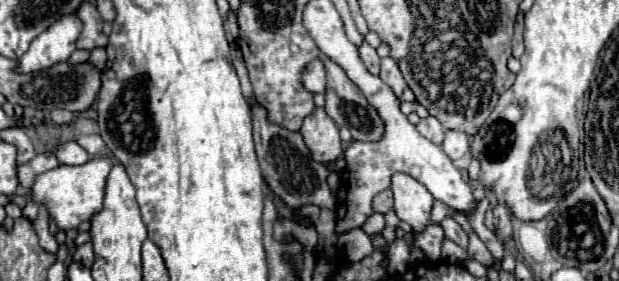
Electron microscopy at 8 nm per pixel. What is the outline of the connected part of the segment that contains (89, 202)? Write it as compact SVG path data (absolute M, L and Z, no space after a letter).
M107 154L93 156L87 164L81 164L81 166L61 164L57 168L37 176L37 180L31 188L31 198L35 202L41 202L47 206L51 218L57 222L59 228L63 228L63 230L77 228L81 222L87 222L93 218L93 214L101 212L105 182L107 182L111 168L113 168L113 160Z

